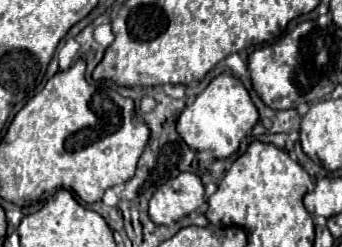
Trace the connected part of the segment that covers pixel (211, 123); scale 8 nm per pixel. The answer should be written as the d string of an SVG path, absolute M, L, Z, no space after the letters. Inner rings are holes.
M230 72L216 76L196 100L184 108L176 122L176 130L192 150L208 150L214 158L228 158L240 148L240 140L254 128L258 110L252 104L244 84Z

